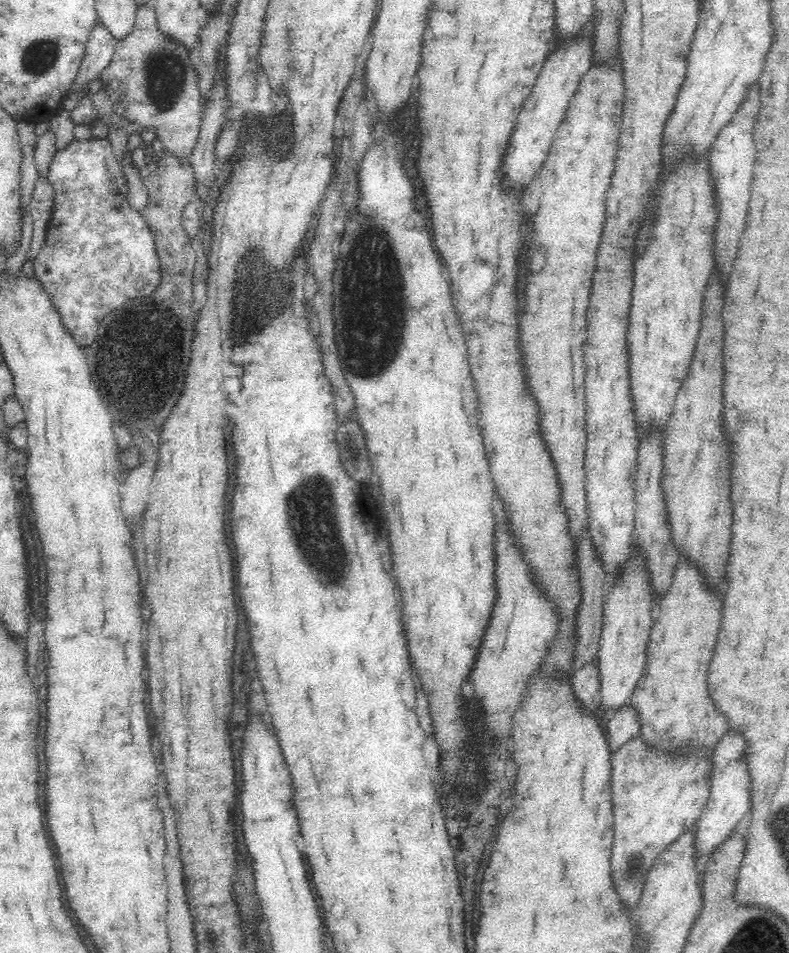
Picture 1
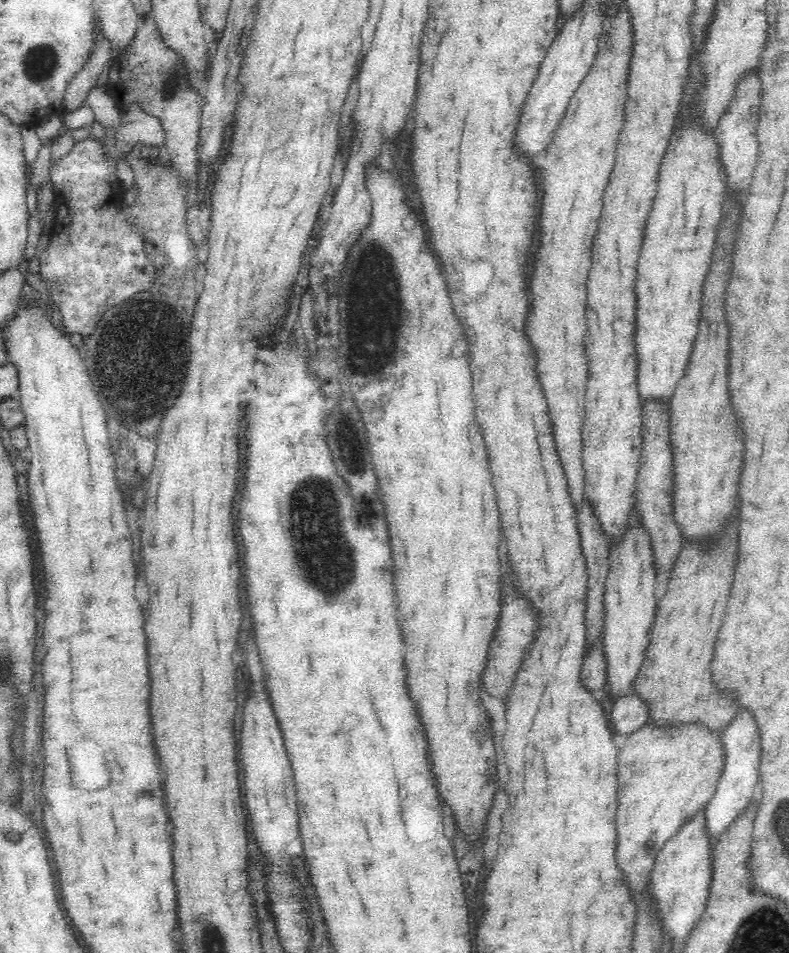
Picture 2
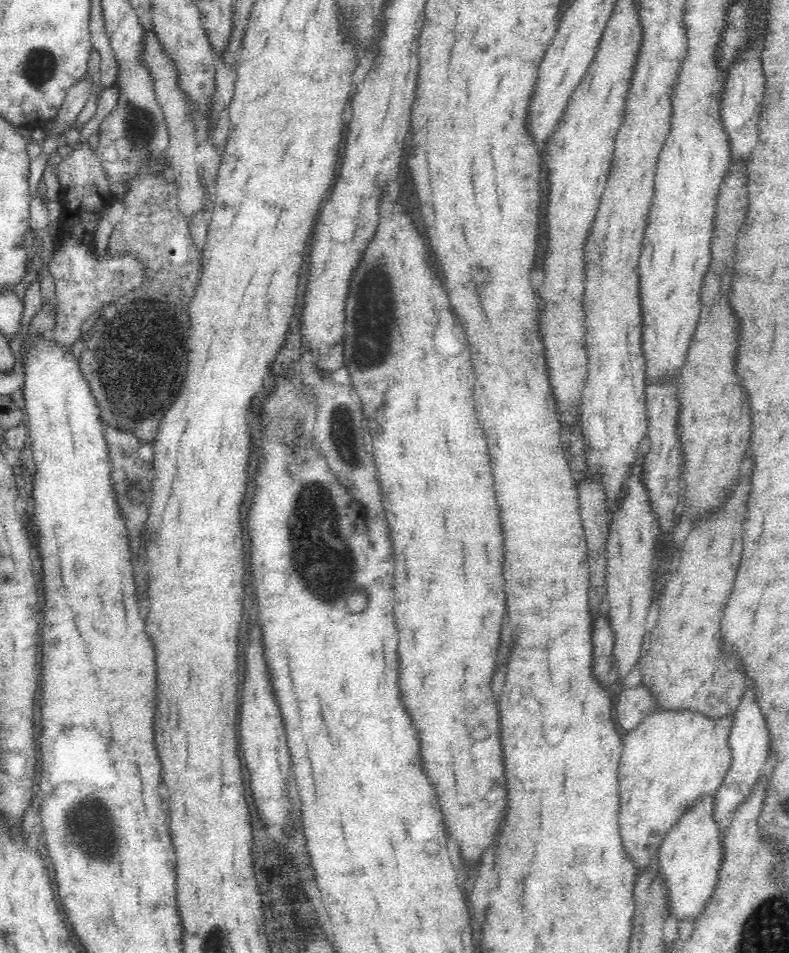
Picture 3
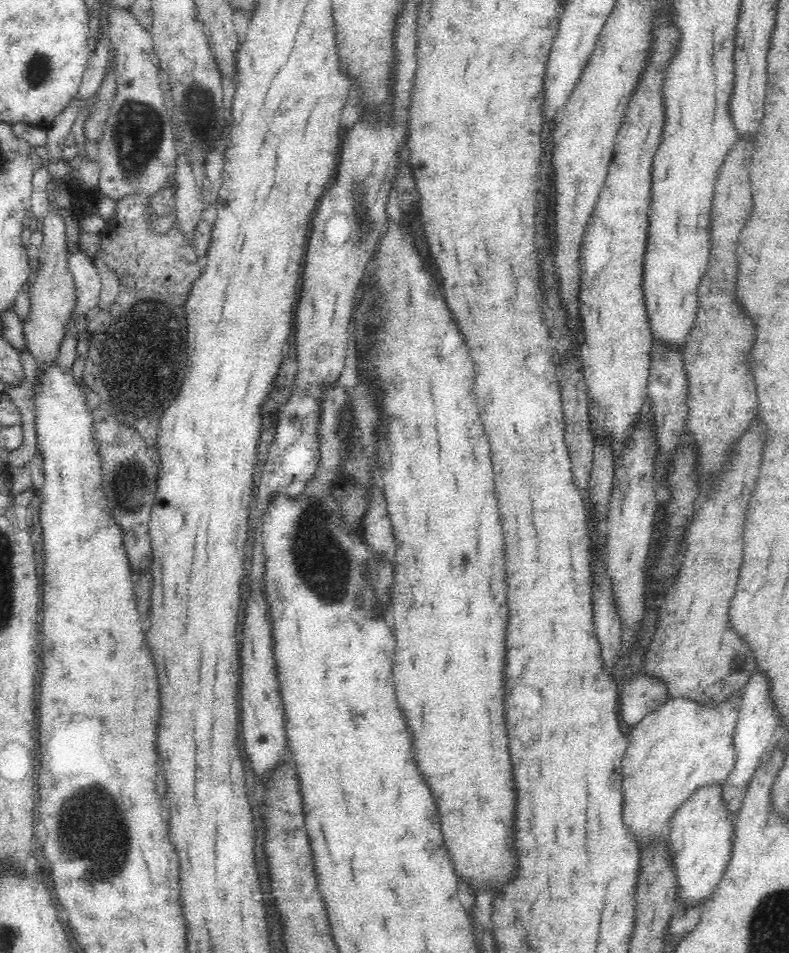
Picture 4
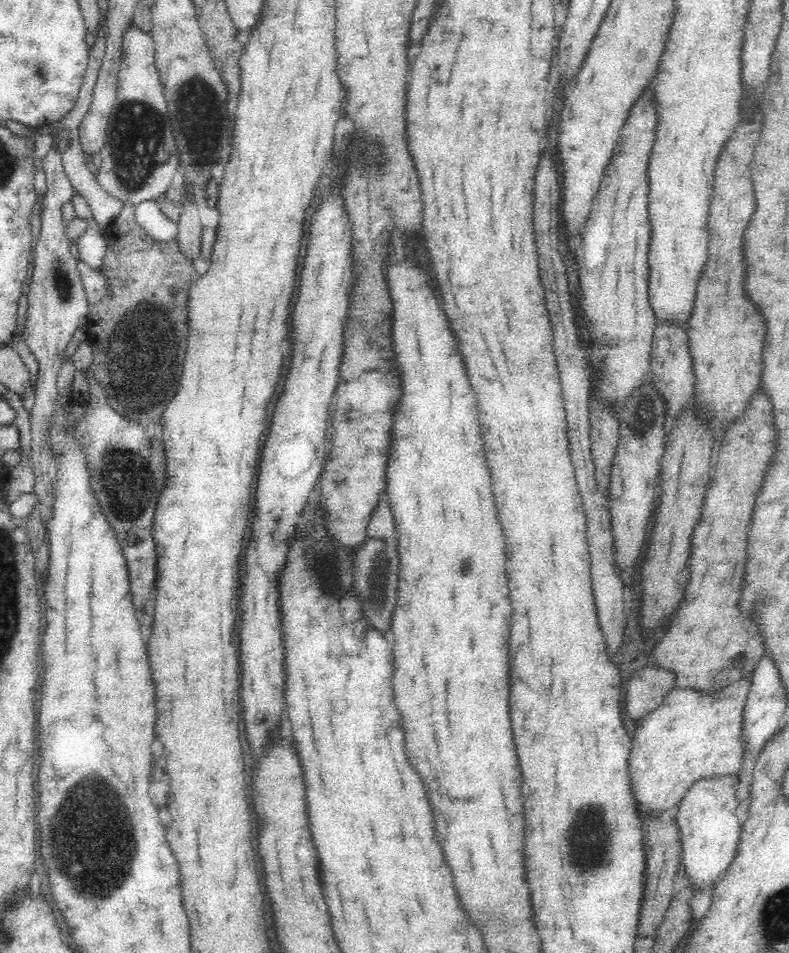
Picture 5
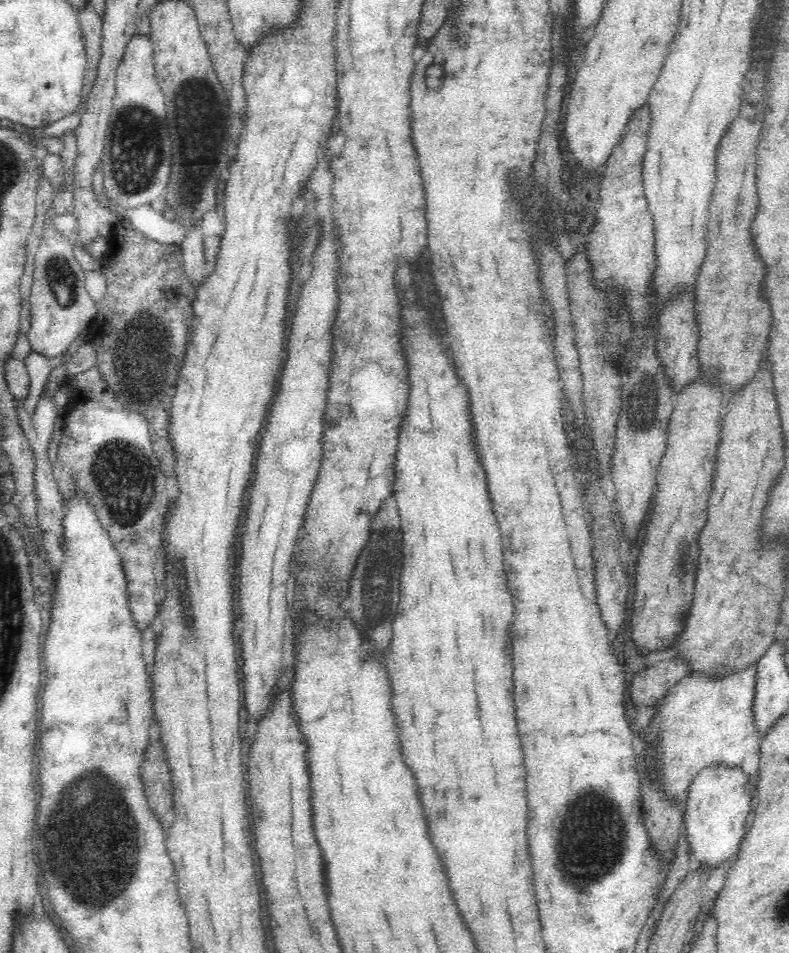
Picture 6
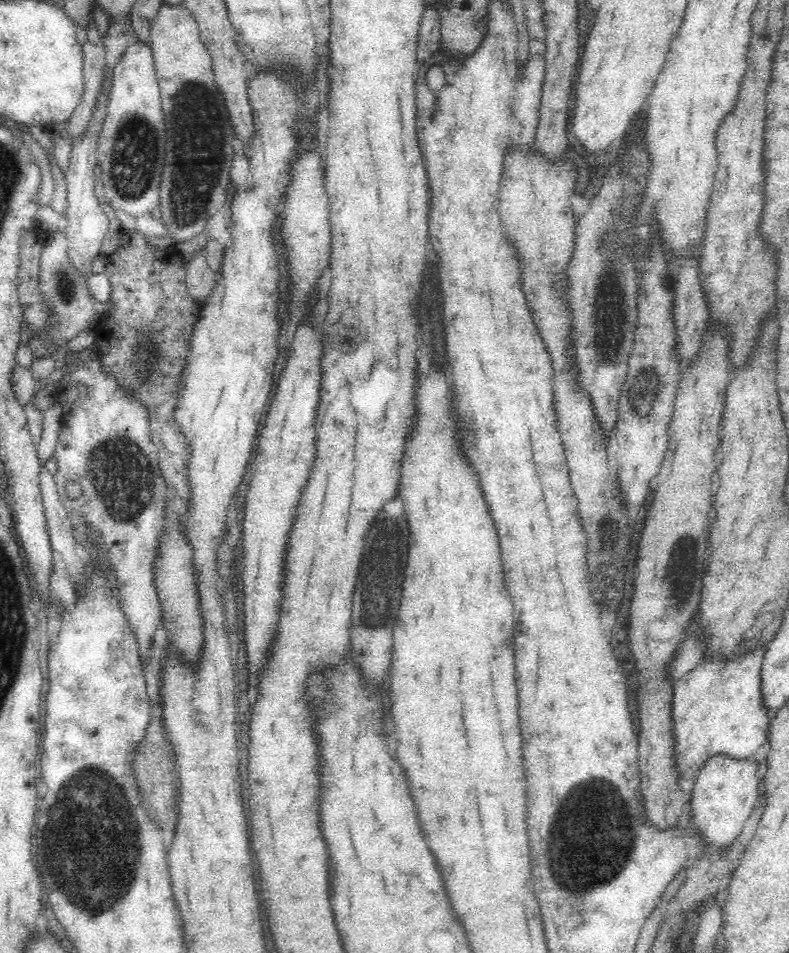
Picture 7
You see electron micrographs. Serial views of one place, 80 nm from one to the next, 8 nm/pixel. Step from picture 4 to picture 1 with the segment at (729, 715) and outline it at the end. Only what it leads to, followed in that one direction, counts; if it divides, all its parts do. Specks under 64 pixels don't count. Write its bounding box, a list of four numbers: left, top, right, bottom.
[612,734,715,907]

